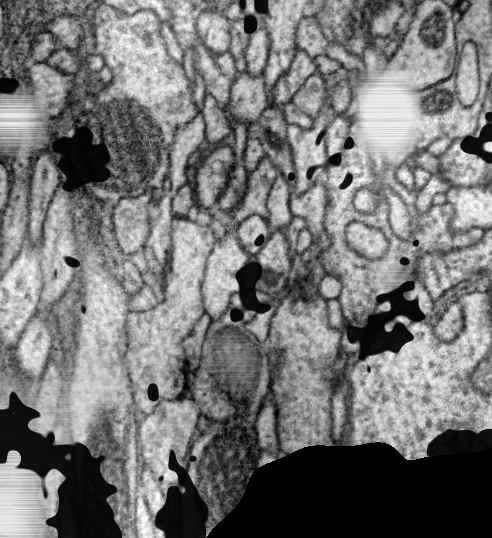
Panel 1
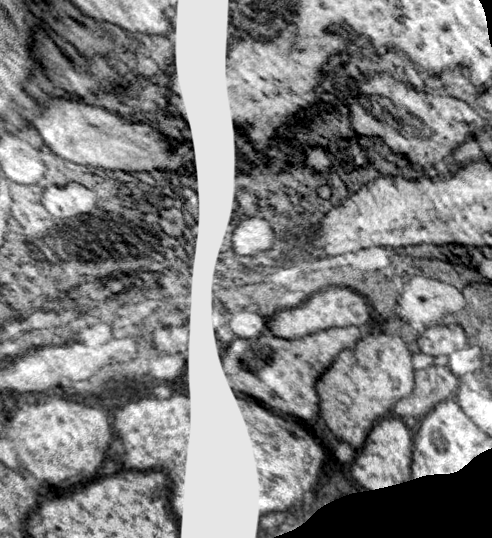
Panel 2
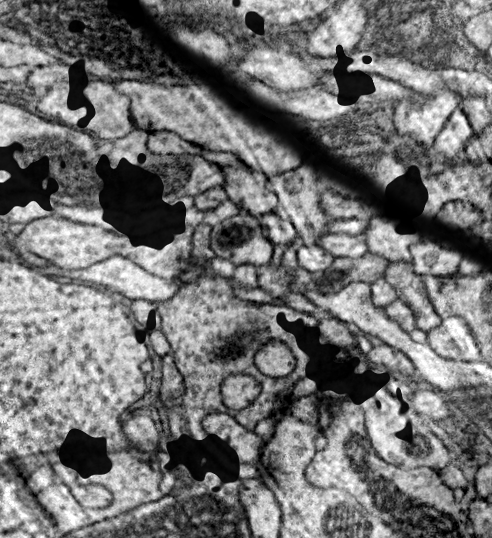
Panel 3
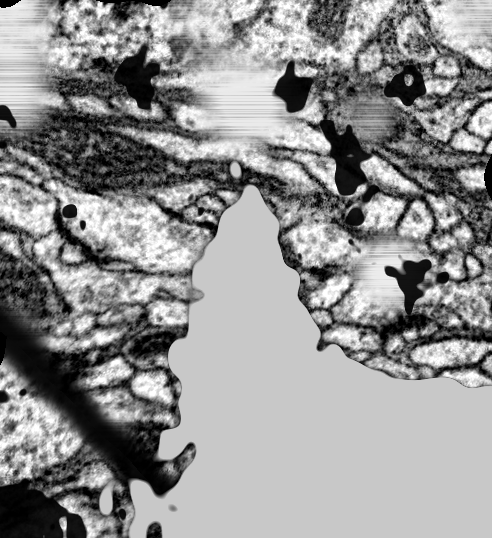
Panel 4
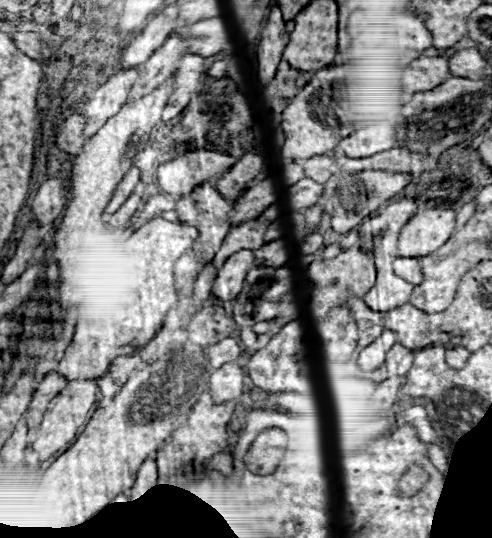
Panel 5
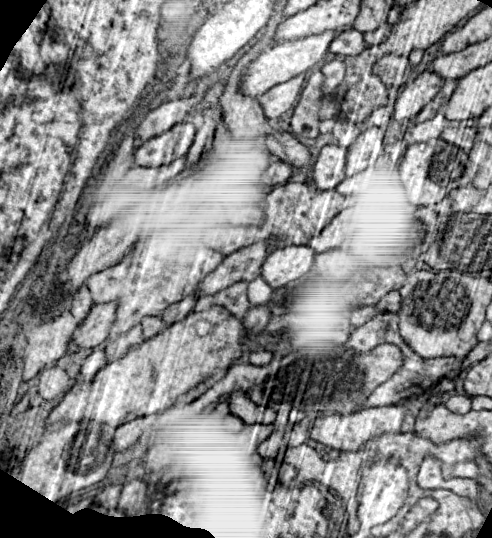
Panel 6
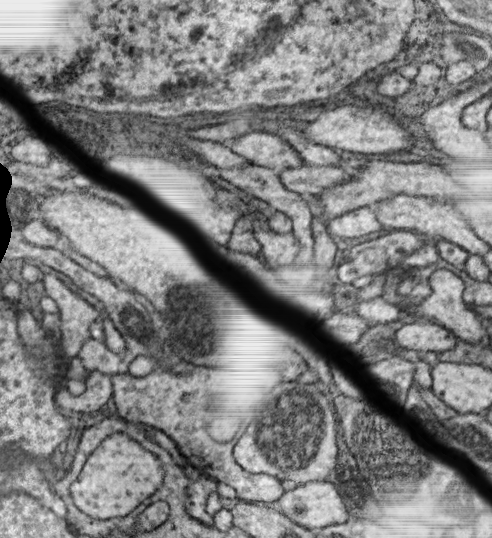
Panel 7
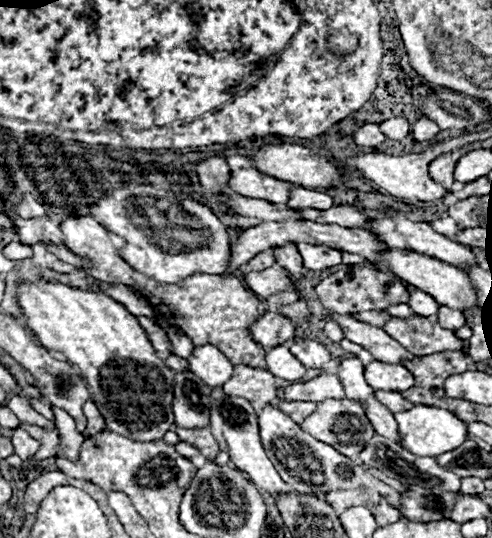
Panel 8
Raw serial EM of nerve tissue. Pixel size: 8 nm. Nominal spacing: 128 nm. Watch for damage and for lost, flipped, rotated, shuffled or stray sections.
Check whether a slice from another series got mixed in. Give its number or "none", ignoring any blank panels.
2

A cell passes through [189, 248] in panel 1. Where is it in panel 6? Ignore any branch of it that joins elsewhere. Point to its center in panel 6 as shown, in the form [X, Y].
[166, 267]

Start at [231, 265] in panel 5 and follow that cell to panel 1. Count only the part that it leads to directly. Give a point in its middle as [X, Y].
[223, 275]

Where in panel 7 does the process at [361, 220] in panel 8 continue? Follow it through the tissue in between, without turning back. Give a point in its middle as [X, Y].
[303, 179]

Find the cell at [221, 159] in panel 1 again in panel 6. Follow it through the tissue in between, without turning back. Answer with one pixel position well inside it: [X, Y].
[246, 119]

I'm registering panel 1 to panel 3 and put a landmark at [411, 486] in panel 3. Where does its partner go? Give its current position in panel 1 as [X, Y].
[472, 36]

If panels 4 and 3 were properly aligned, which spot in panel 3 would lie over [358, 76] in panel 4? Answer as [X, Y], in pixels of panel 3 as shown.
[388, 4]

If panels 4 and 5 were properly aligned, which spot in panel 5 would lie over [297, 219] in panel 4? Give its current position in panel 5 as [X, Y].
[155, 152]

